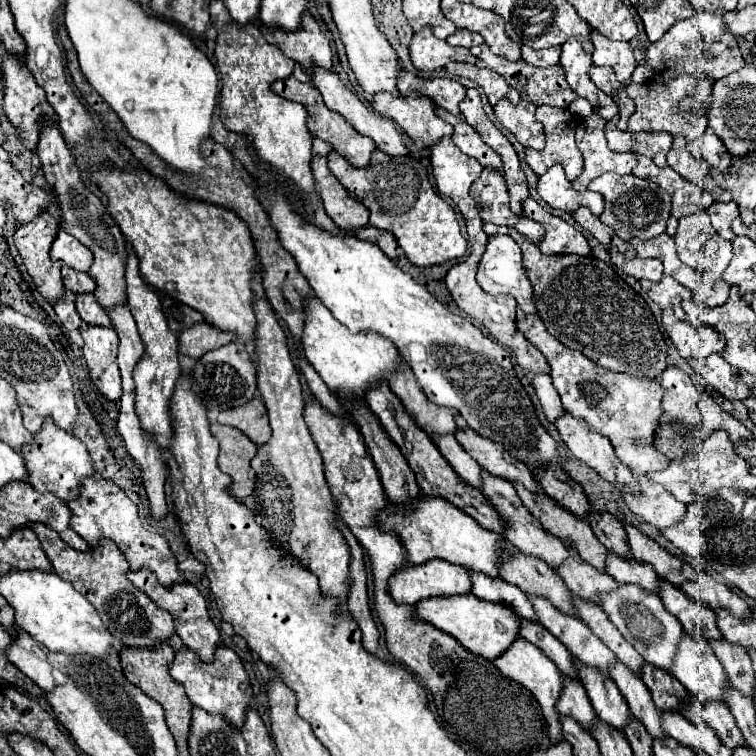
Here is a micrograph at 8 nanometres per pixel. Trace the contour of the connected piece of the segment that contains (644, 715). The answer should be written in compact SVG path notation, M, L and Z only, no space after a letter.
M616 661L616 665L610 665L608 673L616 681L620 693L626 697L632 715L646 725L652 737L664 737L666 733L660 725L658 709L656 705L652 705L652 697L648 693L648 687L642 683L642 679L636 673L632 673L632 669L628 669L622 661Z

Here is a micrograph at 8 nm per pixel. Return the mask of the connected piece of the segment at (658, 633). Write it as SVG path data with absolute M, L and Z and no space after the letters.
M622 583L612 593L604 593L600 597L600 605L602 605L602 611L608 615L608 619L614 623L614 627L622 633L622 637L628 643L636 647L636 651L644 657L644 661L670 671L676 645L682 637L682 625L674 615L666 611L666 607L662 605L656 593L640 589L640 585Z

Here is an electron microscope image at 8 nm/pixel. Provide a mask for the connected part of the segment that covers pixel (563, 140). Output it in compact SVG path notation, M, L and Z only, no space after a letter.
M540 105L536 109L536 119L544 125L546 147L544 151L526 151L528 167L540 177L552 165L562 165L566 169L566 177L574 181L584 169L582 153L574 143L574 115L568 109Z

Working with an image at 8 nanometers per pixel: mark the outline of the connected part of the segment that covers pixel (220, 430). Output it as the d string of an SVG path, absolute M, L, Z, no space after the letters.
M212 423L212 433L220 441L218 467L234 479L230 485L230 493L236 499L248 497L254 491L256 473L250 467L250 461L256 455L256 443L252 443L244 433L234 427L224 427L220 423Z

